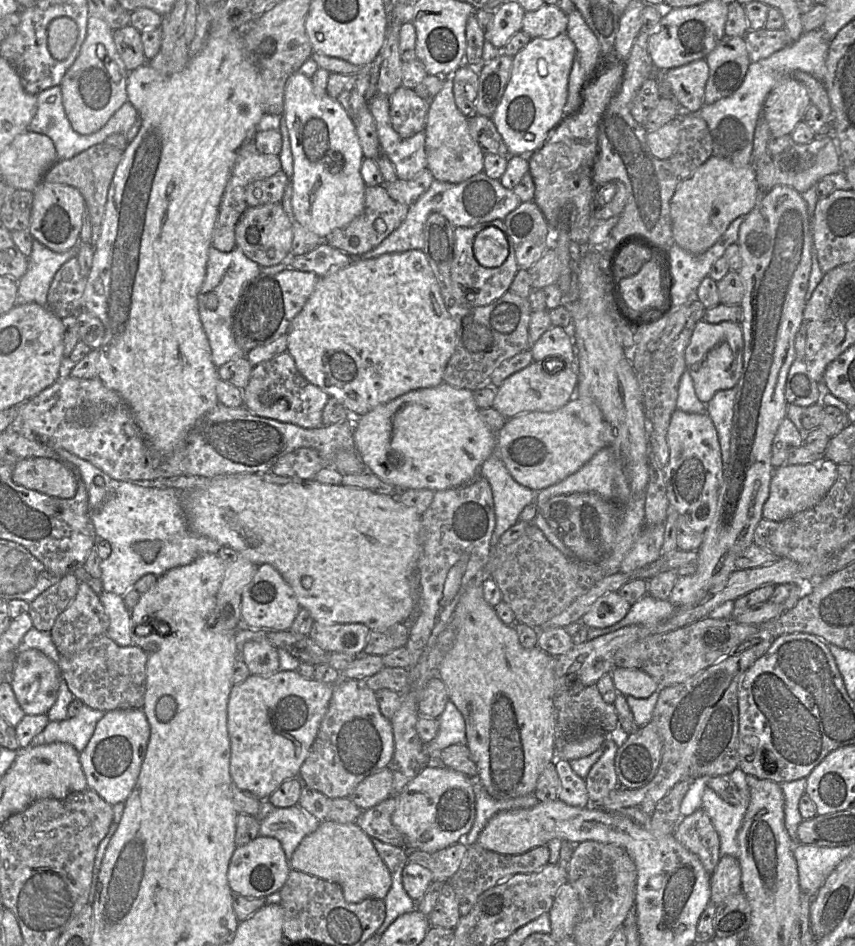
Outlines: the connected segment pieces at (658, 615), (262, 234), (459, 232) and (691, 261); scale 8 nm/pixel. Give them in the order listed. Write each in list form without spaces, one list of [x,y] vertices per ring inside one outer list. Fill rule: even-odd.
[[[644,595],[633,604],[627,615],[618,623],[606,628],[589,628],[587,641],[631,625],[656,626],[667,620],[676,607],[669,600]]]
[[[266,204],[247,207],[235,229],[236,248],[260,267],[269,267],[287,262],[291,256],[293,241],[292,224],[283,210],[282,204]]]
[[[494,220],[491,222],[480,223],[474,227],[456,227],[454,229],[455,251],[451,265],[451,279],[453,288],[459,287],[462,292],[462,299],[467,299],[467,305],[484,306],[493,303],[506,293],[518,270],[515,248],[512,238],[508,234],[508,230],[503,220]],[[490,227],[498,228],[505,235],[509,244],[509,255],[506,261],[497,268],[486,268],[478,263],[475,259],[473,245],[476,236]]]
[[[745,216],[736,218],[727,228],[719,240],[702,254],[694,255],[682,249],[676,243],[669,249],[673,289],[674,307],[678,307],[690,300],[698,299],[696,292],[703,279],[709,276],[710,264],[713,257],[722,246],[737,244],[739,228]]]

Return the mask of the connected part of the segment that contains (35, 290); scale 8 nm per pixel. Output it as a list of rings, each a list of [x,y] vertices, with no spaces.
[[[33,238],[26,273],[17,280],[16,305],[36,303],[47,306],[48,290],[55,273],[65,262],[77,255],[77,246],[58,253]]]

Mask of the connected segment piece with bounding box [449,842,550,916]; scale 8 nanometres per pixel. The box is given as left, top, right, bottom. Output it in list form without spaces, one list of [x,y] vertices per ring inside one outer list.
[[[478,842],[467,845],[464,855],[456,873],[449,880],[454,888],[460,915],[468,914],[475,905],[478,897],[489,888],[499,884],[504,878],[515,874],[526,874],[540,871],[549,863],[550,851],[546,845],[537,846],[523,854],[501,854],[483,848]]]

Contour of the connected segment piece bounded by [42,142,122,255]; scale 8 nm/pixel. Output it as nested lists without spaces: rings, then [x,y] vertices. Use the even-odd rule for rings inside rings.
[[[102,142],[82,151],[81,153],[75,155],[70,159],[57,160],[45,172],[42,179],[43,181],[49,182],[49,183],[61,183],[61,184],[72,186],[81,193],[86,205],[86,211],[84,213],[83,219],[87,220],[89,218],[89,222],[91,226],[91,245],[93,248],[93,255],[94,255],[94,247],[99,239],[99,235],[101,231],[101,225],[103,221],[103,215],[104,215],[105,205],[106,205],[107,196],[108,196],[108,189],[121,157],[122,157],[122,151],[115,149],[111,146],[108,146],[105,142]]]

